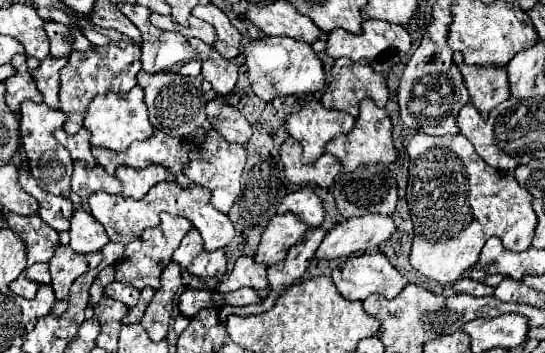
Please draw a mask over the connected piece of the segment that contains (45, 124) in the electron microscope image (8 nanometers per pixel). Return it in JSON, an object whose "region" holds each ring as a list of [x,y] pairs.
{"region":[[[25,101],[21,105],[21,139],[25,145],[25,153],[29,155],[29,165],[31,173],[37,179],[39,187],[53,193],[53,195],[65,195],[69,197],[71,193],[71,173],[73,173],[73,159],[69,157],[69,151],[57,143],[53,137],[53,131],[63,127],[65,123],[65,113],[59,109],[51,109],[45,103],[33,103]]]}

